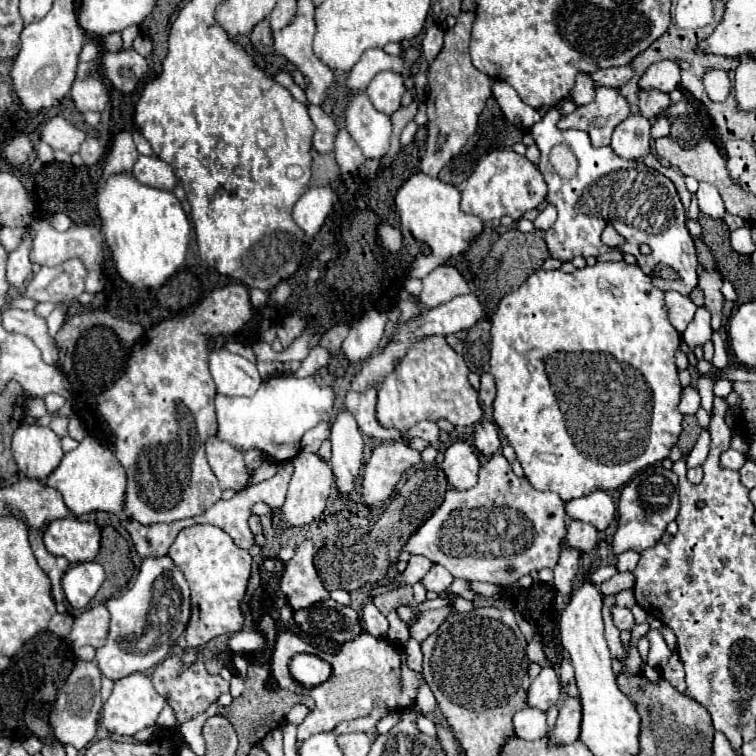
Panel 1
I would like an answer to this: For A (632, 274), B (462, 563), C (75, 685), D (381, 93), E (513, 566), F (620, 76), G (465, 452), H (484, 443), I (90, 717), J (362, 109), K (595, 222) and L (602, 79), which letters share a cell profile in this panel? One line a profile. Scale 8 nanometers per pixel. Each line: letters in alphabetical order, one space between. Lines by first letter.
A
B E
C I
D
F L
G
H
J
K

